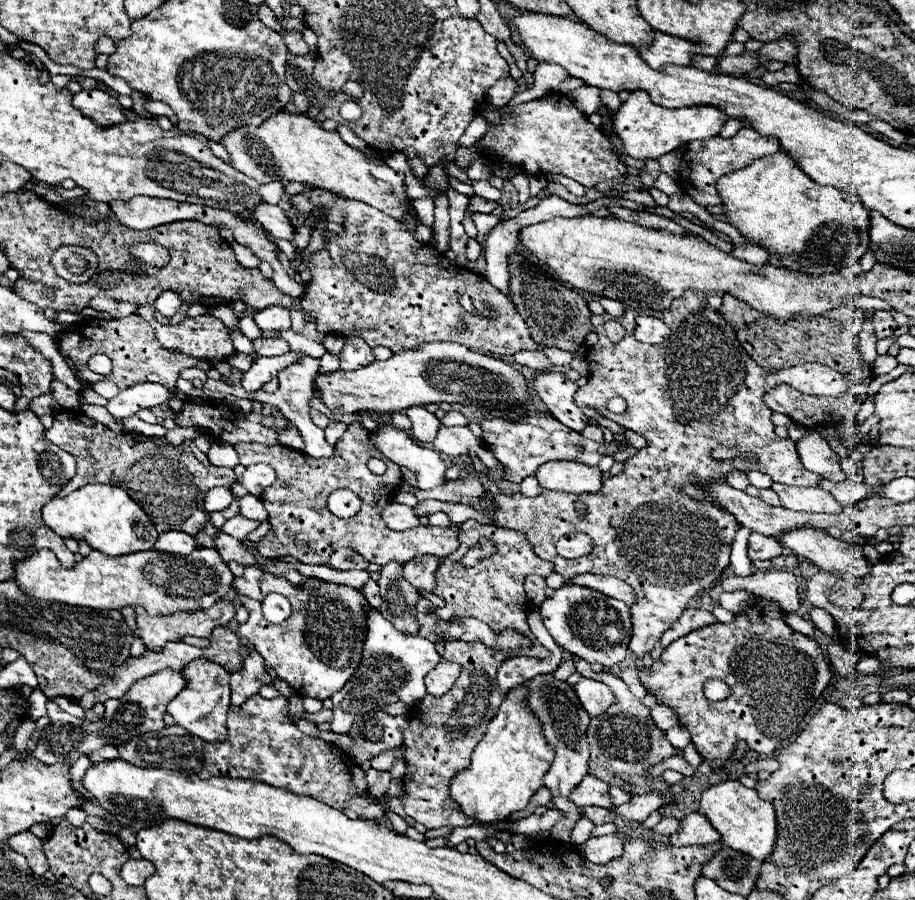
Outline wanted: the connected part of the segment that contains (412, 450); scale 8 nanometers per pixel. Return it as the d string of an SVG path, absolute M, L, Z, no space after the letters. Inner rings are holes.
M379 424L369 434L369 440L387 460L395 462L401 468L409 468L417 476L421 490L447 484L443 478L447 468L439 452L415 444L405 430L399 430L391 424Z

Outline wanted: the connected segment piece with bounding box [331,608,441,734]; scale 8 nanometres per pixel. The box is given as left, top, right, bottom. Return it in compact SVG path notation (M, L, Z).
M367 608L365 610L367 620L367 632L363 642L363 658L351 680L333 696L333 722L331 732L335 734L347 734L349 726L353 724L355 716L363 716L371 712L379 702L383 702L389 694L395 694L405 704L419 702L421 696L421 684L425 676L439 664L441 656L435 650L435 644L421 636L411 636L405 632L399 632L389 620L381 616L379 610Z

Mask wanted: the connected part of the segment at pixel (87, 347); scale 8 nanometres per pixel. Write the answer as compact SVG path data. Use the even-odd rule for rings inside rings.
M131 314L127 318L117 318L117 320L83 320L81 324L73 324L69 326L69 330L61 332L61 336L57 338L57 344L59 344L61 356L71 366L77 378L83 378L89 382L99 382L109 378L119 388L129 388L139 382L155 382L155 384L163 384L169 390L175 390L175 382L181 370L203 366L203 362L199 362L197 358L191 358L185 354L173 354L165 350L157 342L155 330L151 328L151 324L145 322L139 314ZM97 352L107 354L111 358L113 372L109 376L99 376L89 370L87 360Z

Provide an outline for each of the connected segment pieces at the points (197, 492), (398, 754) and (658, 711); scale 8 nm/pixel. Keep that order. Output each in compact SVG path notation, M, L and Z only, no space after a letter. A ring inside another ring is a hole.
M63 410L55 414L55 422L45 430L45 438L67 450L77 458L77 474L69 480L59 496L85 486L85 484L111 484L123 488L153 520L157 532L179 530L195 536L207 522L203 510L203 496L211 486L233 486L237 476L231 468L205 466L189 450L173 448L161 438L147 438L137 434L115 434L107 426L89 420L79 410Z
M399 748L399 750L395 750L395 752L383 752L383 754L377 756L375 760L371 760L371 768L381 770L381 772L387 772L387 770L391 770L391 766L393 766L393 762L395 762L397 758L403 758L403 752L405 752L405 748Z
M657 704L651 708L651 718L655 722L655 726L663 732L667 732L669 728L673 728L675 724L679 724L675 712L669 708L669 706L663 706L663 704Z

